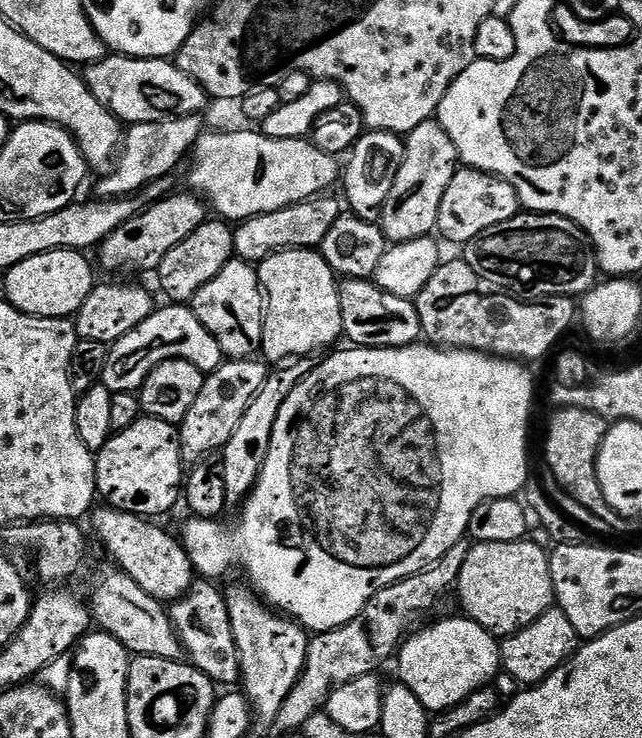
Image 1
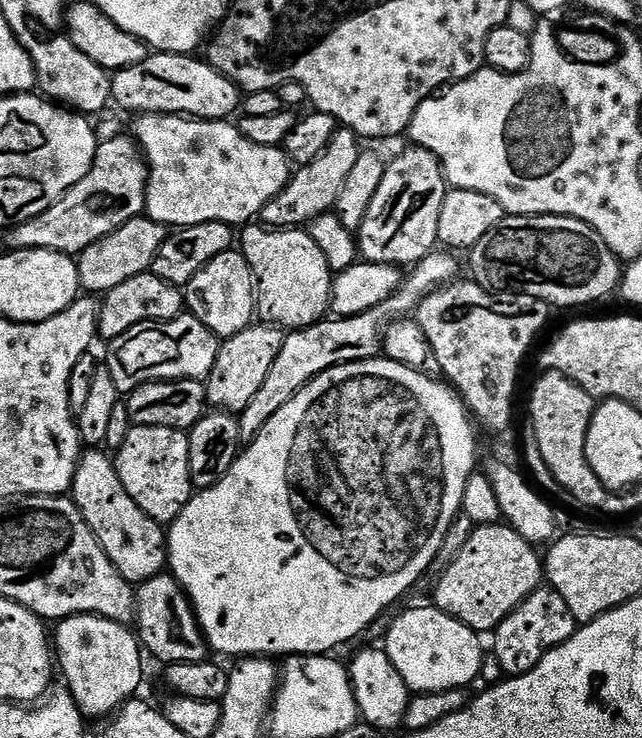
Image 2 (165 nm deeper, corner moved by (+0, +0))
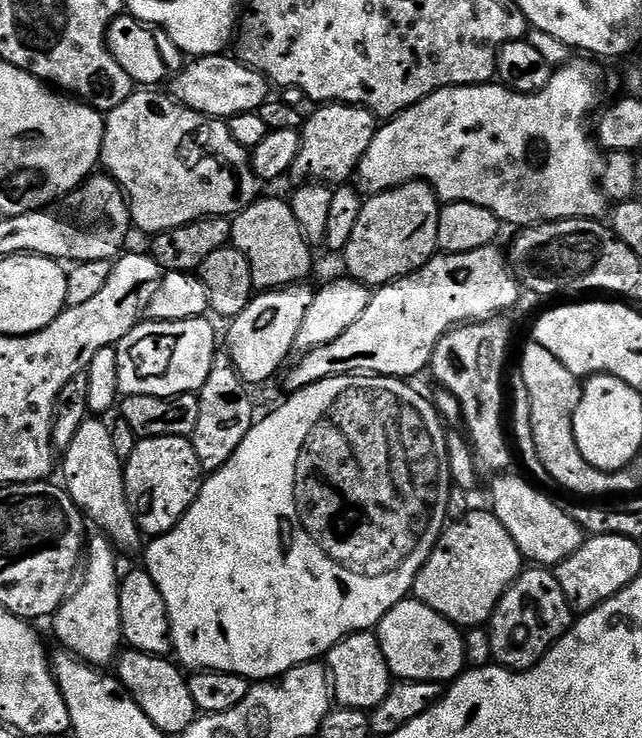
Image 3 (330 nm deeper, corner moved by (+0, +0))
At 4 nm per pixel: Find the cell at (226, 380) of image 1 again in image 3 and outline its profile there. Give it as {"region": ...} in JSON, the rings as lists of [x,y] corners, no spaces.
{"region":[[[301,282],[279,290],[261,291],[253,295],[242,314],[231,317],[226,355],[245,385],[264,384],[280,367],[285,367],[288,355],[296,348],[302,318],[306,318],[306,310],[310,310],[310,302],[316,297],[316,292],[308,286]]]}

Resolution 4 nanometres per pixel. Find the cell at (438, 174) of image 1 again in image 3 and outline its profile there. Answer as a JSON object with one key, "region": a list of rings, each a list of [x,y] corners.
{"region":[[[412,180],[377,196],[368,196],[362,214],[358,214],[358,226],[354,226],[354,234],[350,234],[350,242],[342,253],[347,275],[359,284],[379,286],[417,272],[437,255],[441,207],[436,193],[422,180]]]}

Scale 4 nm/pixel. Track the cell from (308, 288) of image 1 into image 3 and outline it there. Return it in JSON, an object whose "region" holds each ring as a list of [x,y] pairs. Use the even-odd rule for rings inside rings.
{"region":[[[257,198],[246,210],[232,220],[231,243],[248,256],[252,271],[252,286],[256,290],[279,290],[289,284],[307,281],[312,272],[312,252],[302,234],[287,199]],[[312,251],[312,252],[311,252]]]}

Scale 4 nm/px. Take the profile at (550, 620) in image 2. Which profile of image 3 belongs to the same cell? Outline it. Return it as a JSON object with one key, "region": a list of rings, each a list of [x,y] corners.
{"region":[[[532,566],[521,571],[520,577],[502,594],[492,619],[486,627],[492,660],[501,668],[525,672],[533,668],[557,644],[574,623],[574,613],[558,586],[555,575],[547,567]]]}

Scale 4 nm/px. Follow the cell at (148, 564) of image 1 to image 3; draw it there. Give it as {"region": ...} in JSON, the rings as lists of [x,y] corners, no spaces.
{"region":[[[89,418],[78,426],[78,434],[74,434],[74,442],[70,442],[68,448],[63,449],[64,456],[64,480],[62,487],[70,494],[80,511],[89,521],[97,524],[99,531],[108,537],[108,541],[116,549],[117,553],[139,553],[142,548],[142,533],[136,525],[136,519],[132,508],[126,498],[126,486],[124,485],[124,466],[114,454],[114,442],[110,442],[110,427],[103,424],[103,419]]]}

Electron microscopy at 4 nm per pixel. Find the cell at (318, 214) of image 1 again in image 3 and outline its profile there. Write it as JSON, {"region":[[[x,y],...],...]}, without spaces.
{"region":[[[321,104],[315,109],[312,117],[305,119],[300,132],[300,153],[290,173],[296,182],[316,181],[329,186],[340,186],[357,175],[360,159],[366,154],[370,142],[376,137],[378,117],[368,108],[360,108],[357,104]]]}

